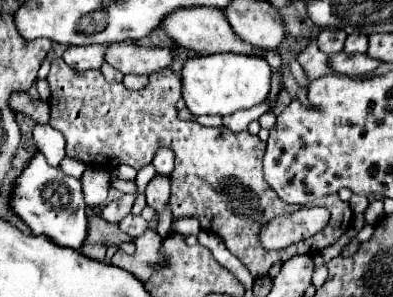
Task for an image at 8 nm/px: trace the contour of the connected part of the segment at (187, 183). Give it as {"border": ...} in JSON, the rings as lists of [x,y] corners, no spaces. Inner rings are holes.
{"border":[[[55,59],[47,81],[51,87],[49,125],[65,135],[69,157],[107,169],[121,163],[141,169],[151,163],[159,147],[171,147],[175,151],[169,199],[173,217],[189,215],[199,219],[201,229],[221,237],[227,249],[251,271],[253,277],[265,277],[277,261],[285,263],[295,255],[313,255],[335,243],[353,219],[349,203],[341,201],[339,195],[331,195],[327,203],[325,199],[319,201],[319,205],[331,211],[331,221],[317,237],[295,243],[293,249],[267,251],[259,243],[261,227],[279,215],[301,209],[301,205],[283,203],[263,179],[261,159],[265,143],[257,135],[251,135],[249,131],[233,133],[227,127],[203,127],[193,121],[181,121],[175,109],[175,103],[181,99],[181,85],[179,77],[175,77],[169,67],[153,73],[149,77],[151,85],[145,89],[131,91],[123,83],[105,81],[99,69],[73,71],[63,59]]]}

